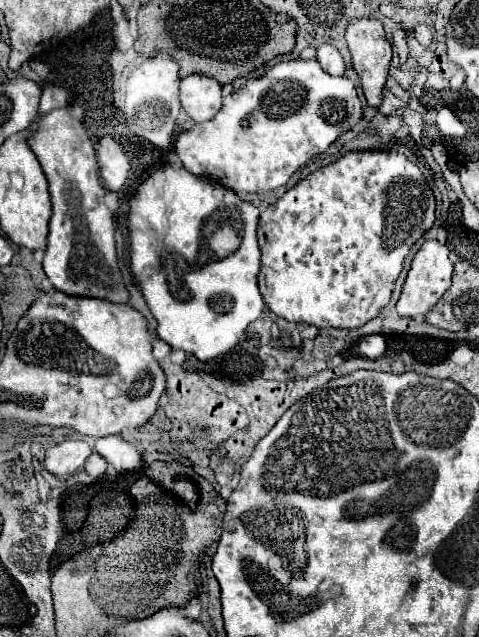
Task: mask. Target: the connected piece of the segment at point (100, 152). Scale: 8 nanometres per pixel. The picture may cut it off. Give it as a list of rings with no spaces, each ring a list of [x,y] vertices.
[[[103,136],[97,144],[97,160],[103,186],[109,191],[119,191],[125,185],[131,168],[121,144],[112,136]]]

